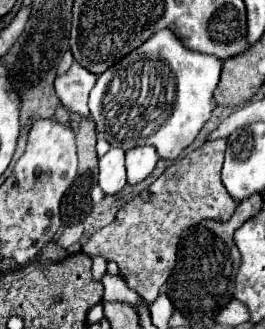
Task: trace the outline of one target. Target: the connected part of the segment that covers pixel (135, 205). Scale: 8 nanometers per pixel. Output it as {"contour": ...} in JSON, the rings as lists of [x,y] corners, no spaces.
{"contour":[[[214,139],[204,143],[200,149],[188,153],[170,165],[148,189],[124,203],[116,219],[96,231],[84,245],[82,253],[90,257],[104,257],[106,261],[116,261],[120,275],[130,289],[152,303],[160,295],[160,287],[170,277],[176,265],[176,247],[180,235],[200,221],[220,219],[228,221],[236,211],[234,199],[228,195],[220,181],[222,161],[226,151],[226,139]]]}

